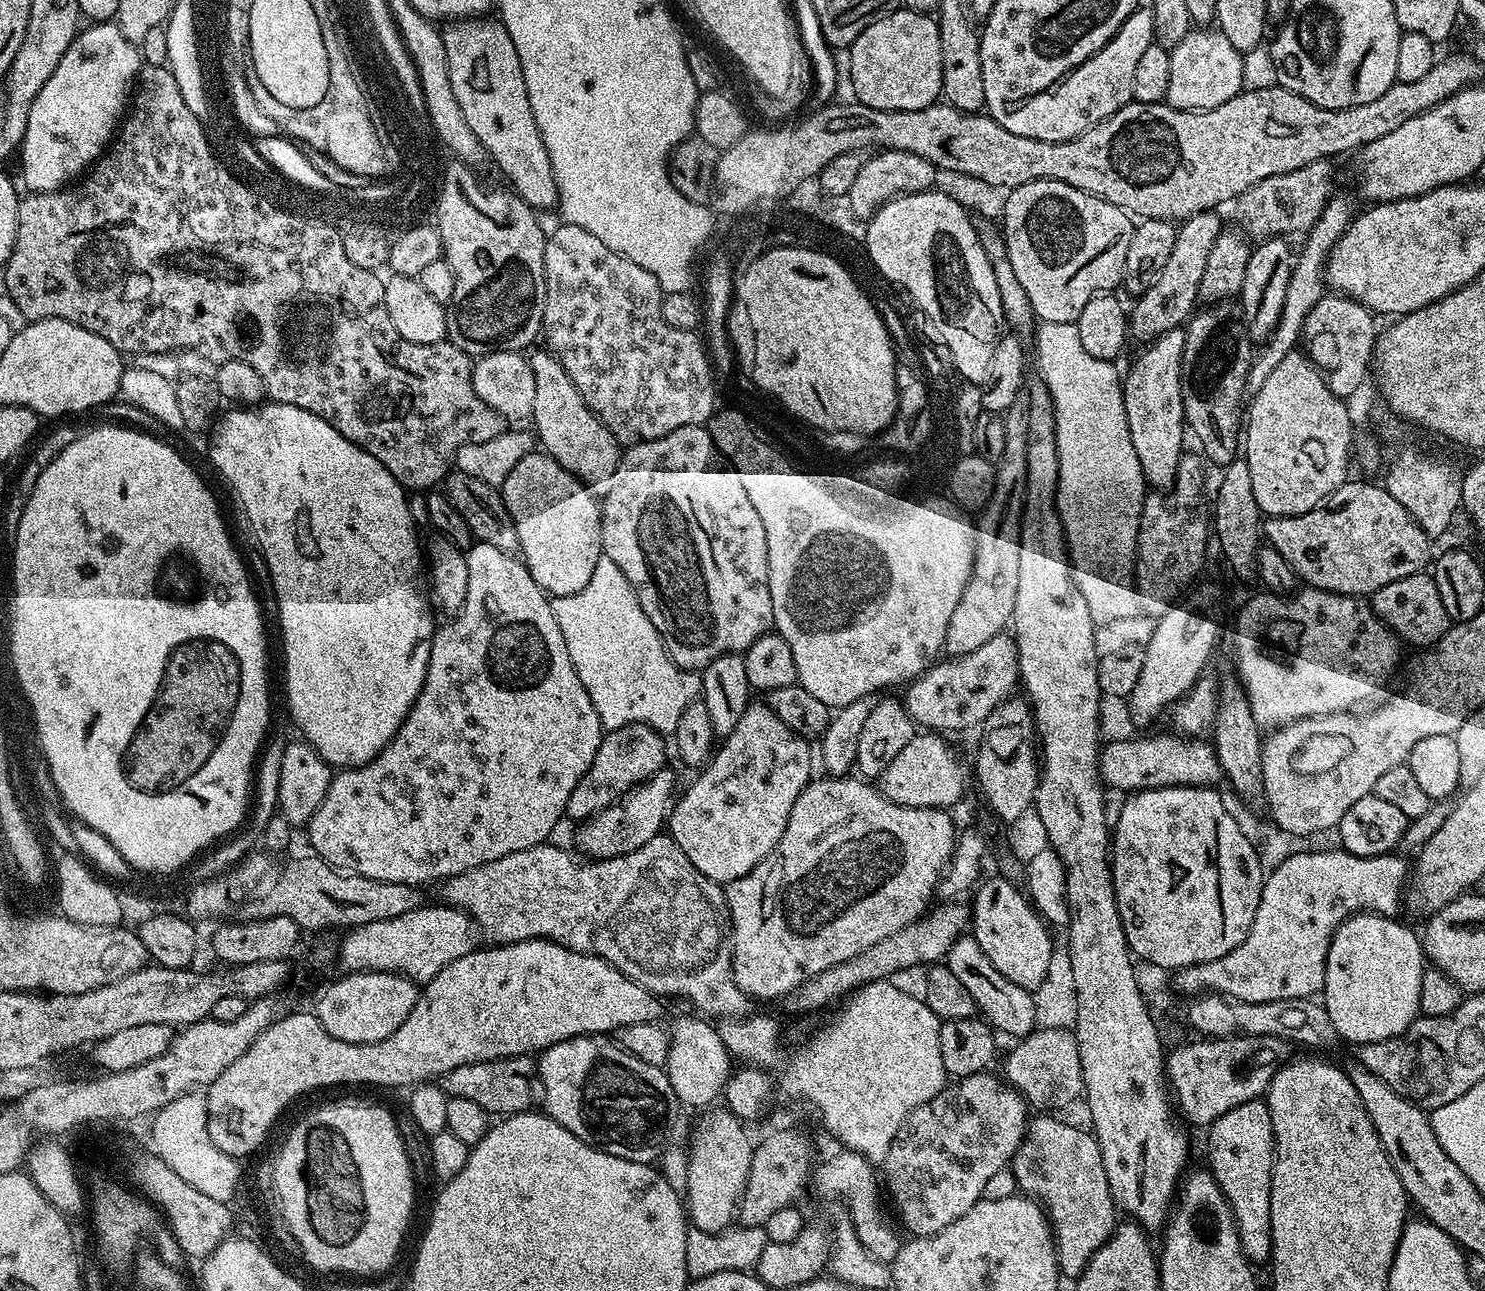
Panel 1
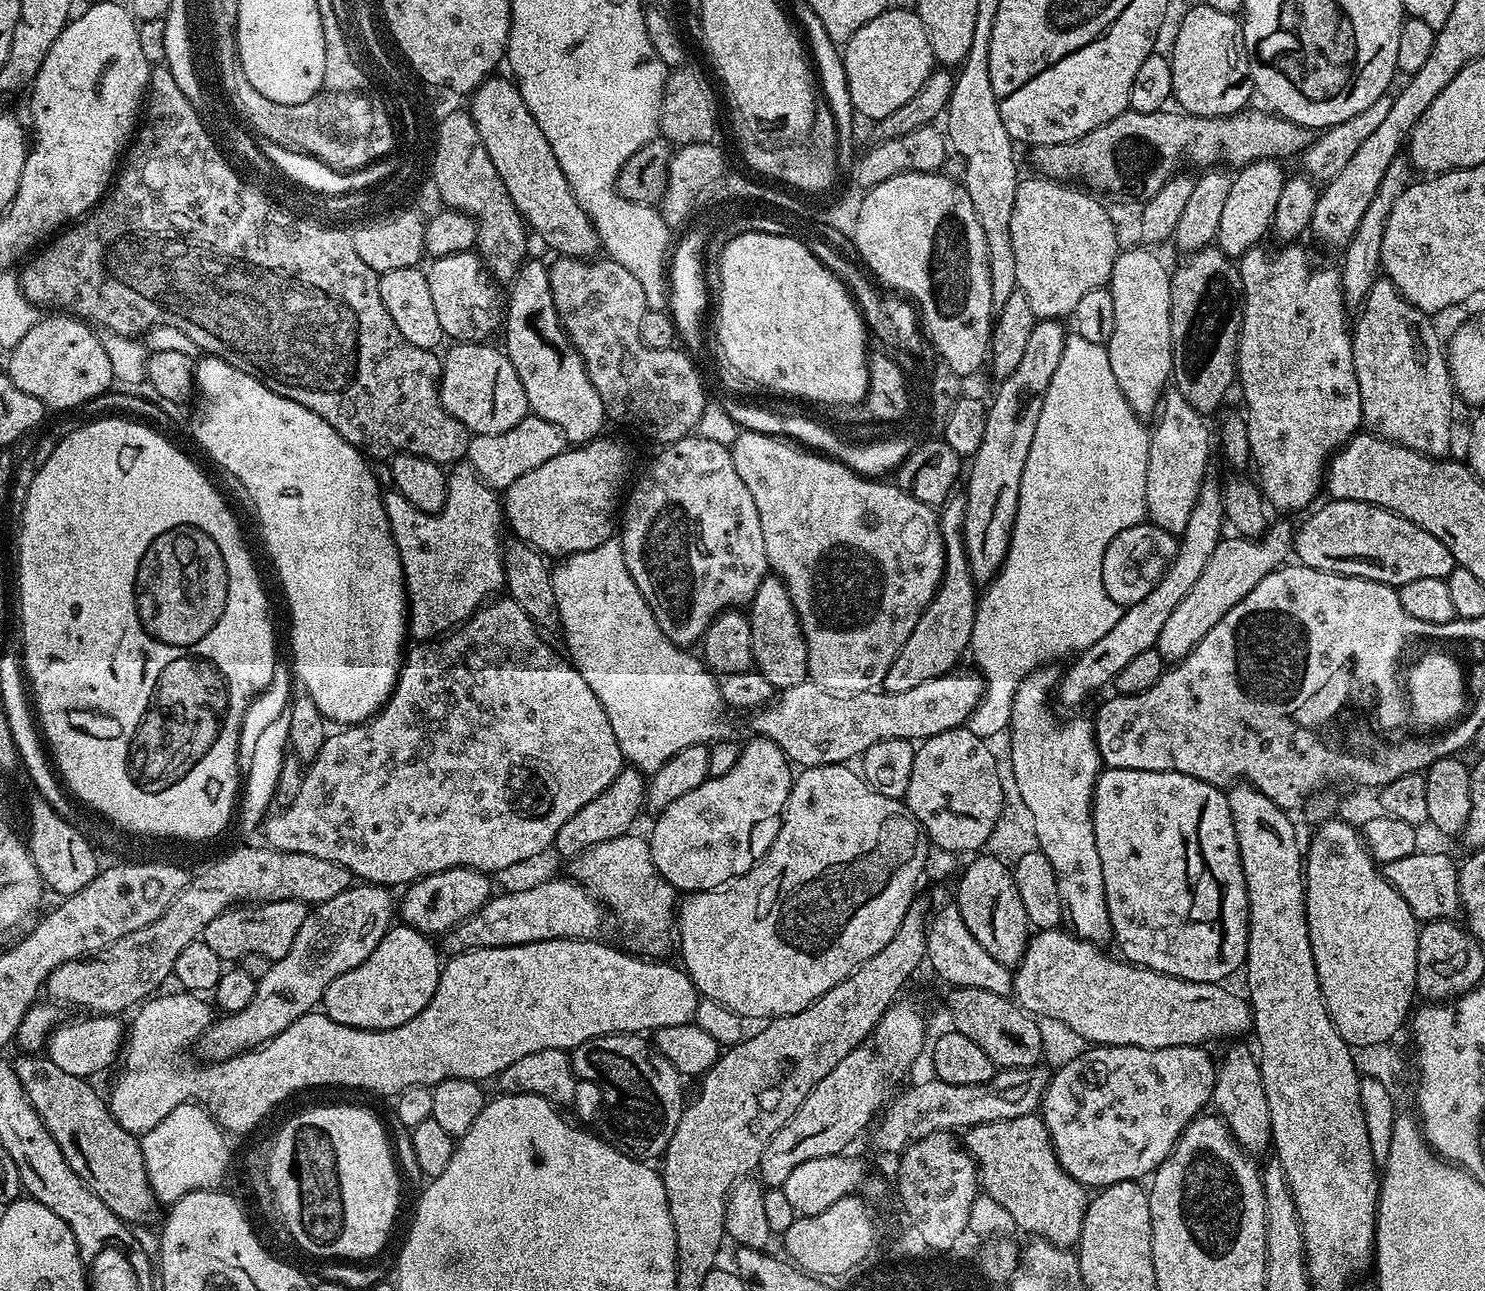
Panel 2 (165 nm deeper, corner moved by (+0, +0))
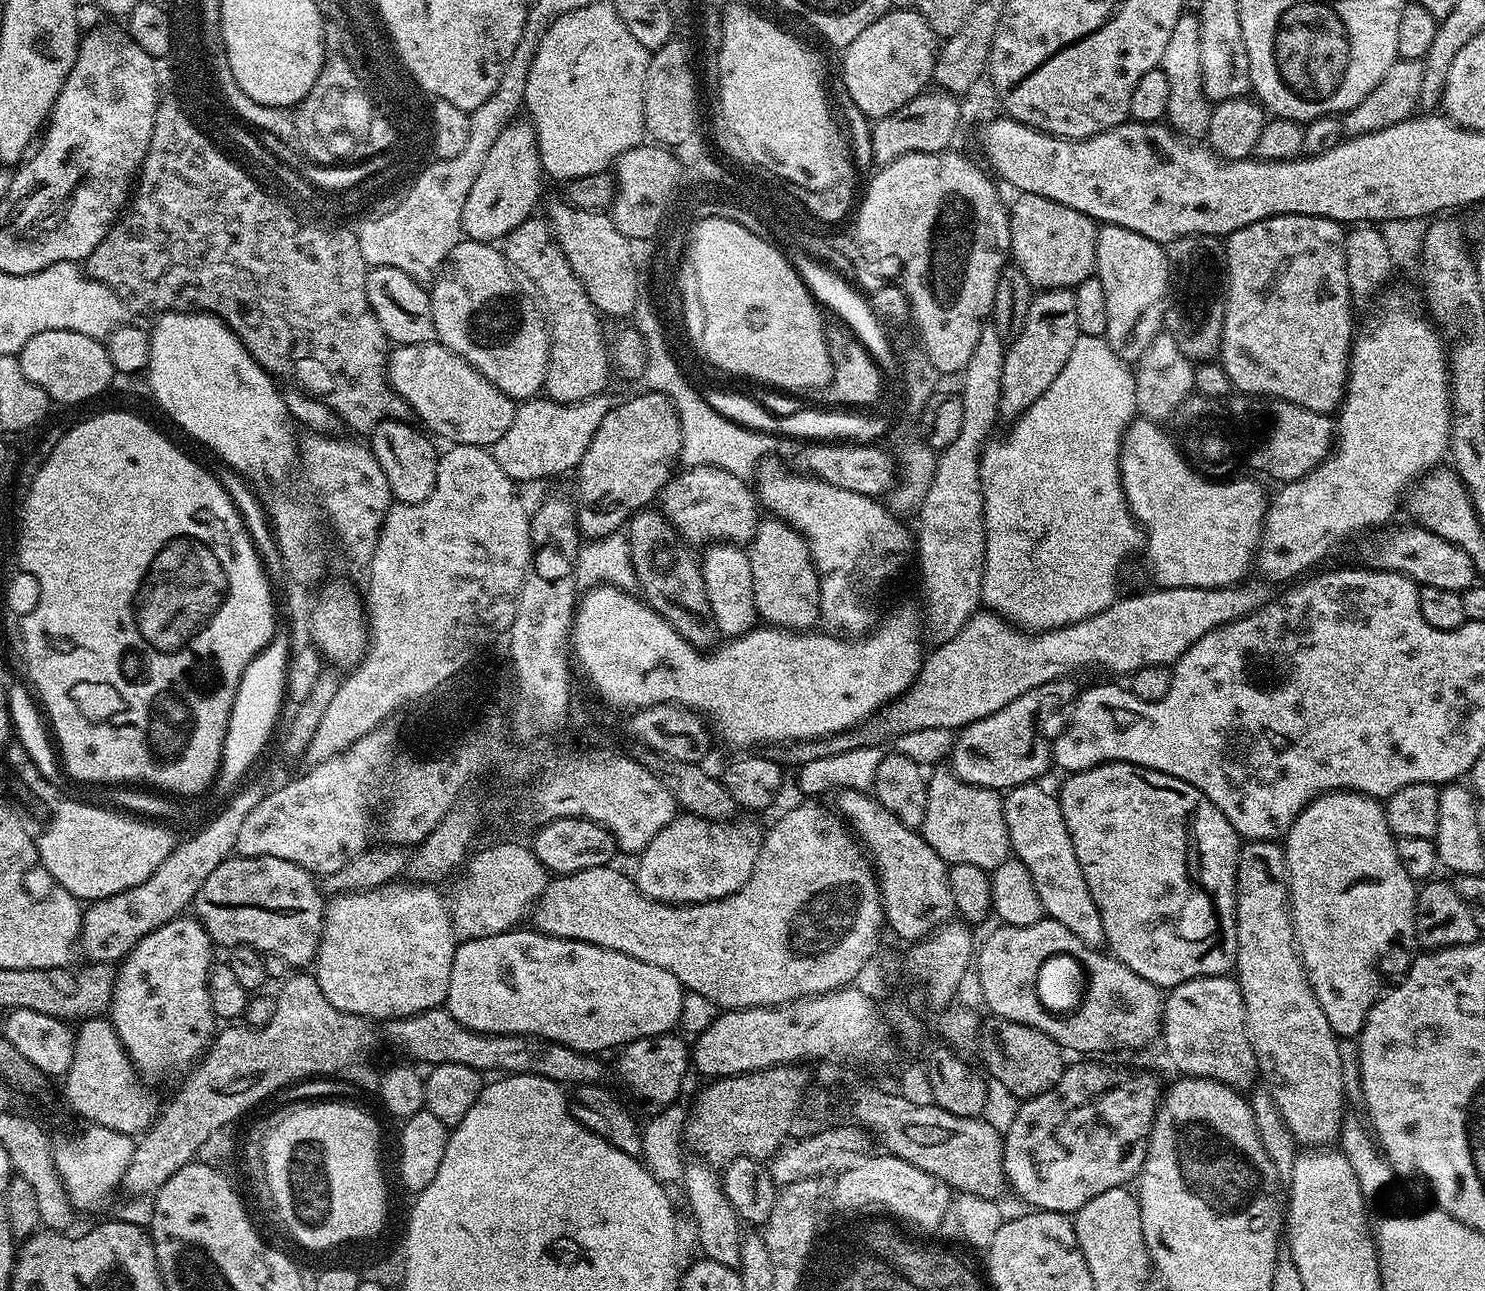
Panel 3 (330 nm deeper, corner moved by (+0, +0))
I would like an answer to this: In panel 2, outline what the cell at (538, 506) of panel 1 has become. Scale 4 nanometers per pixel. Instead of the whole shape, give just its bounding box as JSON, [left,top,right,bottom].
[503,439,628,558]

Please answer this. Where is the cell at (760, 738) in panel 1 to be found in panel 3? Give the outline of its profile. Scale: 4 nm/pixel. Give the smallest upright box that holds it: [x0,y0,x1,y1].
[634,814,762,904]

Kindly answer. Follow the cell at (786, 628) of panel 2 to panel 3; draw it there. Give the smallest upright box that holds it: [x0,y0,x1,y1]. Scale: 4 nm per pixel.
[747,519,820,632]

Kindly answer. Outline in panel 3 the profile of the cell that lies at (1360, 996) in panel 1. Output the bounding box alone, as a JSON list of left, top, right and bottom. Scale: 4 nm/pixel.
[1282,792,1417,1037]

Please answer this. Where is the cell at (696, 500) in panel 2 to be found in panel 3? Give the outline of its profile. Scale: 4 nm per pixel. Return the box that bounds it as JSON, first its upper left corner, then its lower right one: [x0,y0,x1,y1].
[658,466,762,545]

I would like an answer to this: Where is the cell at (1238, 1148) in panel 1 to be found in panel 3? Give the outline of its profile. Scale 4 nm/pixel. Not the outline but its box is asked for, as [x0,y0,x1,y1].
[1163,975,1257,1090]

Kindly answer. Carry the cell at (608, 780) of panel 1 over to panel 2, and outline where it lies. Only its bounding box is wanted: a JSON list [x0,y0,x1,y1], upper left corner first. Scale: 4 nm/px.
[555,766,646,858]

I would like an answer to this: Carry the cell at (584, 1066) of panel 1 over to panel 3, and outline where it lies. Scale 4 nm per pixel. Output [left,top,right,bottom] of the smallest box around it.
[616,1034,690,1106]

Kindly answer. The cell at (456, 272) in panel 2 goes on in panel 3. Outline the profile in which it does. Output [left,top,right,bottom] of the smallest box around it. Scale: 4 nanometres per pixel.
[430,238,552,402]

